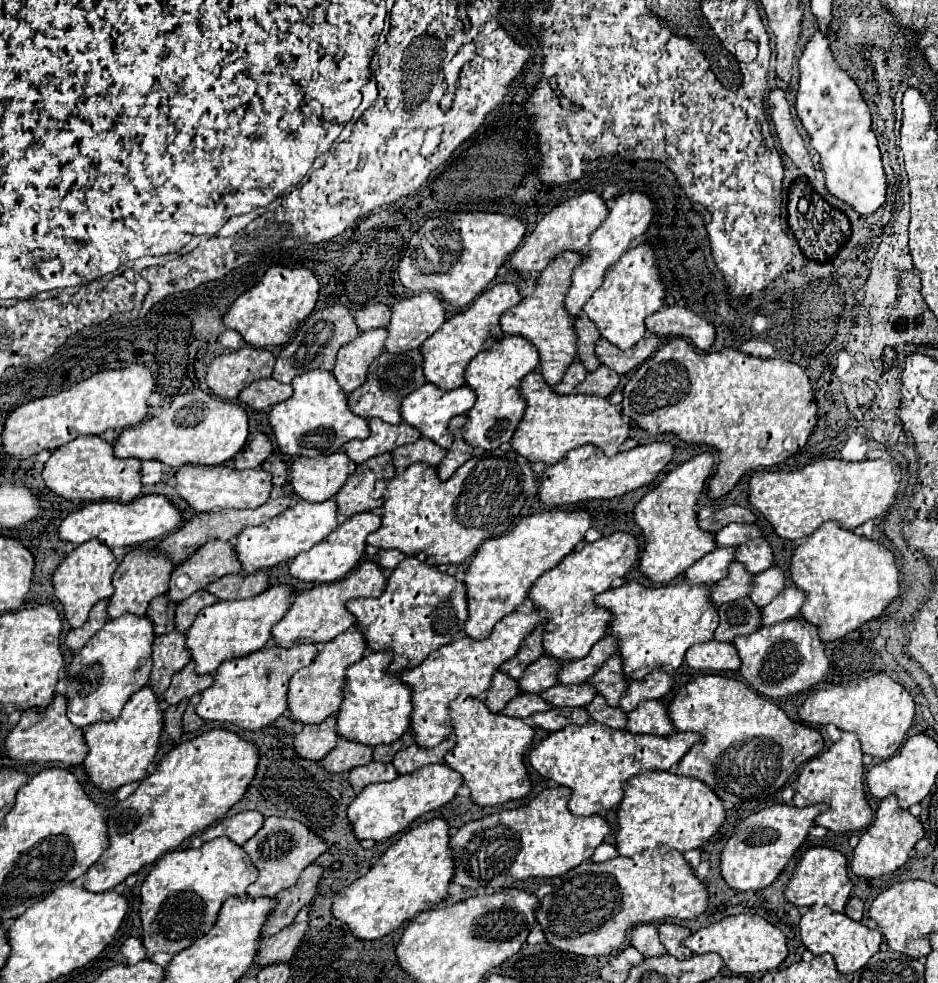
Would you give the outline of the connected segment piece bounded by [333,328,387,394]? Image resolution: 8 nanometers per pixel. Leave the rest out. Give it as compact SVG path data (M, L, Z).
M385 328L361 332L353 342L345 344L337 354L337 364L333 368L333 376L337 378L341 390L351 394L357 390L367 376L369 364L383 354L383 344L387 338Z

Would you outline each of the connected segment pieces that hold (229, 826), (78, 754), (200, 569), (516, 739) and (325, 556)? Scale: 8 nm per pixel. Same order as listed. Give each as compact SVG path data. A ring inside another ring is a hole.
M241 812L231 818L223 818L221 822L209 826L203 834L201 840L209 842L219 836L227 836L235 844L243 846L259 828L263 826L263 816L259 812Z
M57 696L43 712L37 708L23 712L19 724L5 738L5 756L17 762L63 762L67 766L79 766L87 756L87 744L83 730L75 728L65 716L65 708L67 700Z
M209 540L185 564L173 570L169 580L169 590L165 592L169 602L179 604L185 598L189 598L193 592L203 590L213 580L219 580L221 576L227 576L227 574L237 574L237 570L241 570L241 564L233 554L235 552L229 542ZM181 574L189 576L189 584L185 588L177 588L175 584L177 576Z
M459 696L457 700L453 700L453 704L449 704L449 714L451 714L451 724L453 724L455 746L445 754L445 764L463 776L463 782L471 790L471 800L479 806L497 806L497 804L527 796L527 792L531 790L531 784L529 784L529 774L523 764L523 756L533 740L533 728L527 726L519 718L493 714L487 710L483 700L469 698L469 696Z
M363 512L363 514L355 514L351 518L347 518L339 528L335 528L327 540L319 542L317 546L313 546L309 552L299 554L291 566L289 566L289 574L301 582L337 582L341 578L345 578L361 560L363 550L365 550L365 538L381 524L381 518L373 512Z

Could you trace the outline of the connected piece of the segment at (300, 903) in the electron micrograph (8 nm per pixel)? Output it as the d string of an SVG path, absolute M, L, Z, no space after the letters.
M311 864L309 868L305 868L305 872L301 872L297 884L293 884L293 888L285 888L285 892L279 892L275 896L277 906L273 908L271 916L267 916L263 928L261 928L261 938L269 938L273 934L277 934L279 930L283 930L285 926L289 926L297 912L307 906L315 892L317 892L317 882L323 874L323 868L317 864Z

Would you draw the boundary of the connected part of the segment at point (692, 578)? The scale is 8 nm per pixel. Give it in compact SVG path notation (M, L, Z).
M715 548L713 552L705 554L697 560L691 568L685 570L685 582L689 584L715 584L727 574L729 564L733 562L735 548Z

